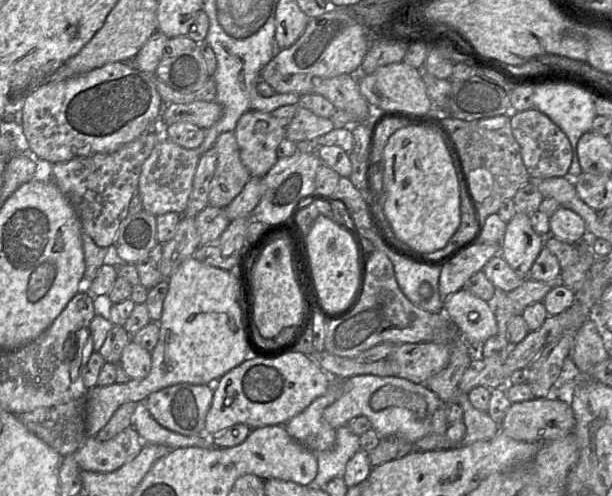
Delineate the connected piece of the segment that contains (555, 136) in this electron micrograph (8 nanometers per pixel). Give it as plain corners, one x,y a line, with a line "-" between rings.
532,108
510,112
512,133
521,148
523,163
531,179
567,177
572,162
572,147
566,134
544,113

